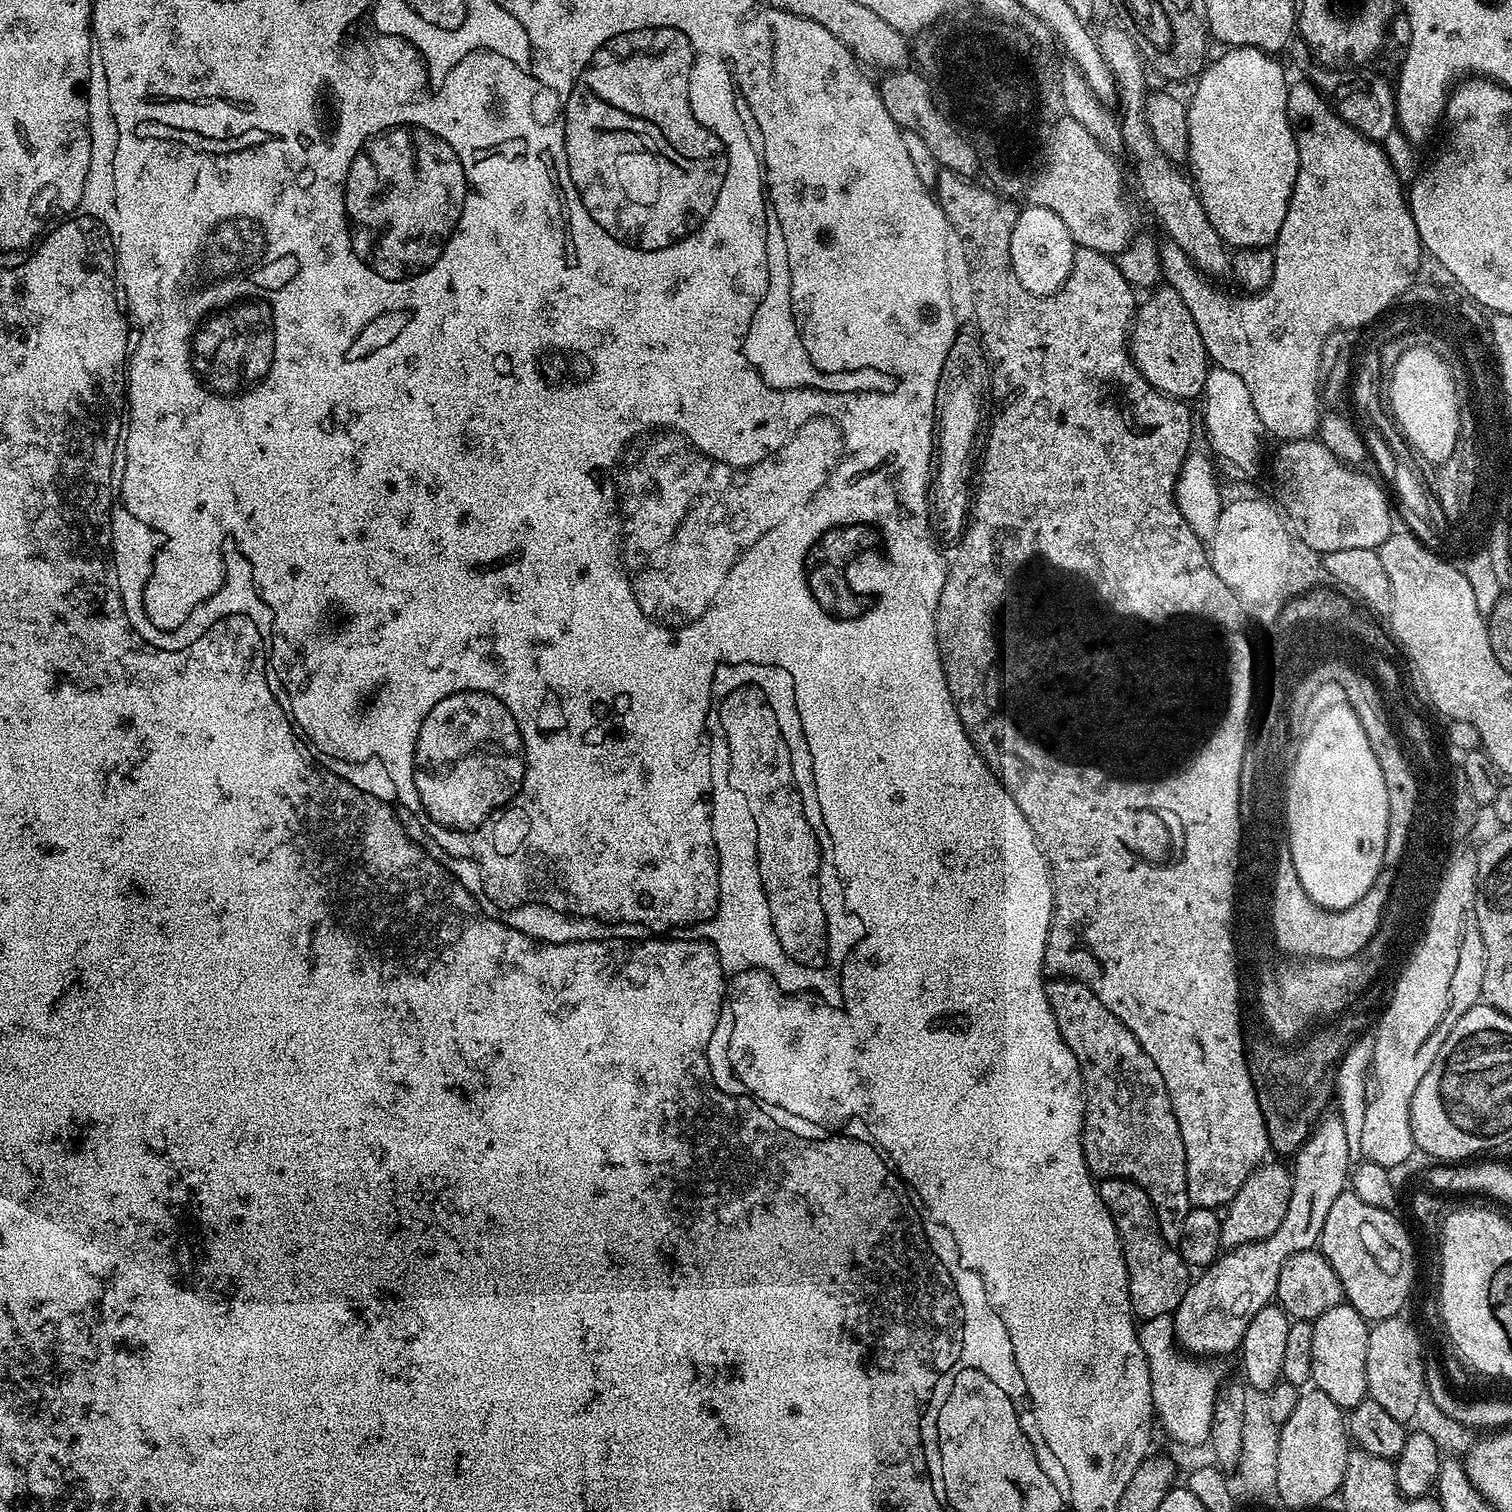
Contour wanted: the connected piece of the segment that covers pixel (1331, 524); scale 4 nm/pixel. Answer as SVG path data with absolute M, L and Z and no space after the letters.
M1316 438L1289 440L1279 445L1272 472L1276 475L1276 496L1279 507L1299 536L1299 543L1313 548L1318 553L1327 554L1334 550L1358 550L1359 548L1379 549L1380 545L1392 535L1394 512L1388 509L1388 500L1384 492L1368 476L1359 476L1334 456Z

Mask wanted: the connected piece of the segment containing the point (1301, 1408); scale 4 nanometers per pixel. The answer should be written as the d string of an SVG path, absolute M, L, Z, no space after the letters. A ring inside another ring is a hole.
M1315 1390L1301 1391L1298 1406L1286 1422L1280 1425L1278 1438L1278 1478L1276 1479L1275 1495L1288 1508L1312 1508L1332 1495L1339 1493L1344 1487L1344 1475L1348 1465L1350 1451L1350 1437L1346 1423L1345 1409L1339 1408L1331 1398Z

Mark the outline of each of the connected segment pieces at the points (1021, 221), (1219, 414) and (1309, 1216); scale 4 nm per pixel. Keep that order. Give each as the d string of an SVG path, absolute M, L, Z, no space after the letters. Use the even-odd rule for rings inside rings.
M1027 206L1019 209L1014 230L1012 231L1012 241L1010 242L1010 258L1008 268L1018 274L1016 264L1064 264L1064 276L1060 280L1056 278L1038 278L1040 274L1046 276L1048 270L1042 266L1034 268L1034 274L1026 274L1026 288L1060 288L1054 294L1050 294L1046 300L1056 300L1056 296L1064 296L1064 288L1068 288L1068 280L1072 280L1072 272L1076 272L1074 258L1076 257L1077 243L1072 239L1070 230L1049 208L1039 206ZM1030 276L1030 278L1028 278Z
M1211 367L1202 393L1203 400L1208 438L1215 454L1227 465L1225 473L1235 479L1255 479L1260 462L1260 438L1263 438L1264 431L1246 382L1233 371Z
M1339 1115L1327 1116L1317 1123L1294 1156L1296 1168L1294 1167L1292 1178L1290 1206L1286 1210L1286 1218L1282 1218L1282 1226L1278 1226L1278 1230L1274 1230L1270 1238L1227 1249L1197 1275L1200 1276L1197 1280L1195 1277L1189 1283L1186 1294L1174 1313L1176 1344L1185 1353L1196 1358L1235 1353L1254 1314L1273 1303L1278 1274L1282 1274L1286 1258L1315 1249L1319 1245L1322 1226L1326 1226L1326 1214L1330 1214L1334 1198L1345 1192L1350 1180L1346 1126L1342 1126Z

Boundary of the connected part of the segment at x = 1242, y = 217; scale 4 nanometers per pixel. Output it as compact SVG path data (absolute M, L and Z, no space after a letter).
M1232 46L1227 49L1225 56L1220 56L1216 61L1209 63L1201 71L1198 79L1195 81L1196 93L1192 96L1192 104L1187 105L1188 109L1188 159L1187 167L1192 167L1190 171L1191 179L1194 181L1194 187L1200 197L1202 206L1218 234L1224 240L1225 245L1233 249L1241 248L1263 248L1271 245L1277 234L1285 227L1284 219L1288 213L1288 203L1294 190L1294 182L1298 174L1300 165L1300 151L1296 148L1296 133L1294 125L1288 118L1288 90L1289 81L1284 81L1284 68L1279 64L1275 55L1267 52L1259 52L1256 48L1242 48Z

